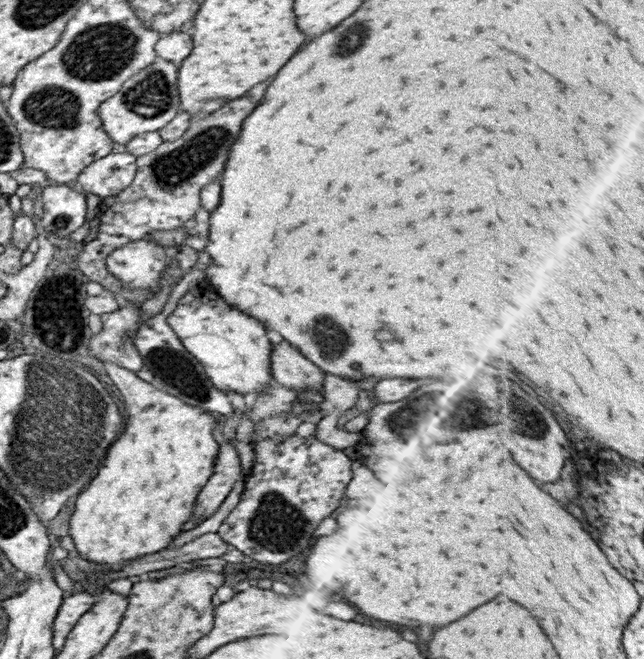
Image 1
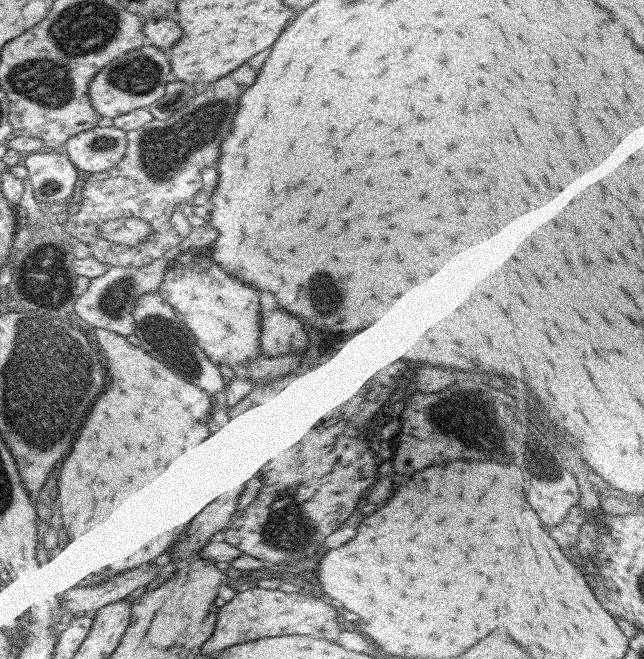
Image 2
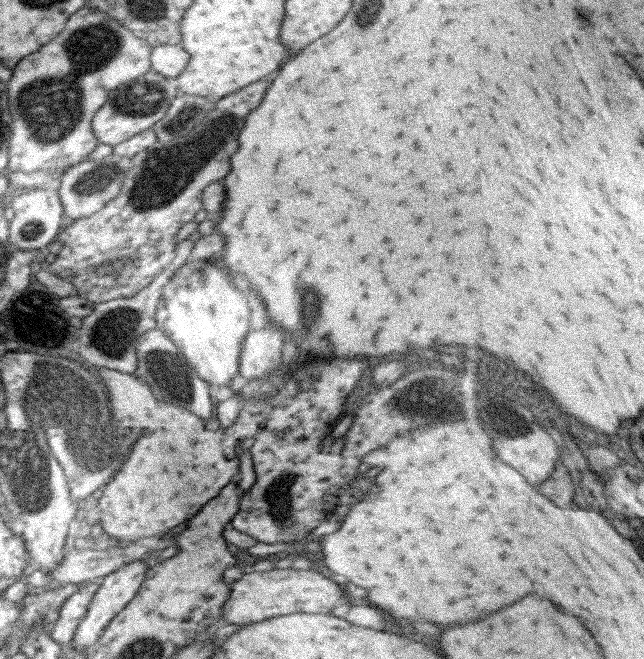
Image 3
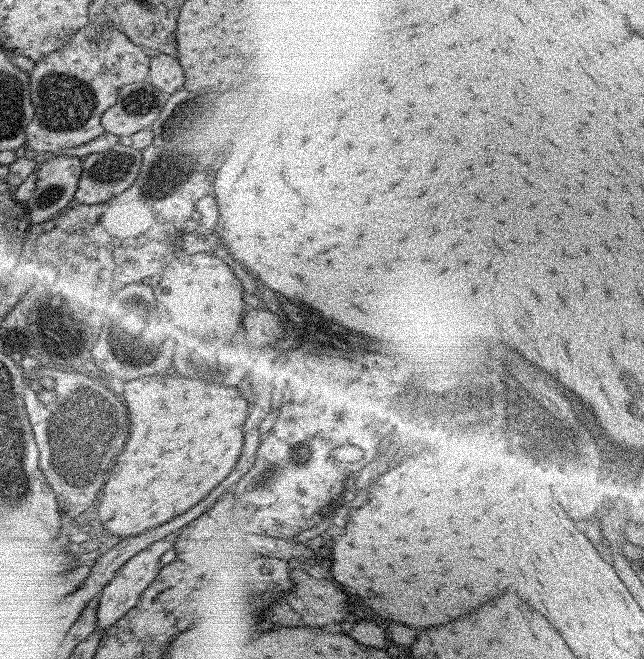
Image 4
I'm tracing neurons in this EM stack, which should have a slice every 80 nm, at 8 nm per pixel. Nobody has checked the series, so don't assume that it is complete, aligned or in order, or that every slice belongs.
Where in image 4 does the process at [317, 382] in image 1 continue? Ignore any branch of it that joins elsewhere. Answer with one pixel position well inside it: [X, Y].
[260, 327]

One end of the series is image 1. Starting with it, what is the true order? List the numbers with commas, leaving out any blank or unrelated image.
1, 2, 3, 4

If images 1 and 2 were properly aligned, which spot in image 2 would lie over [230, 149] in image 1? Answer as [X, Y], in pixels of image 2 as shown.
[223, 127]

